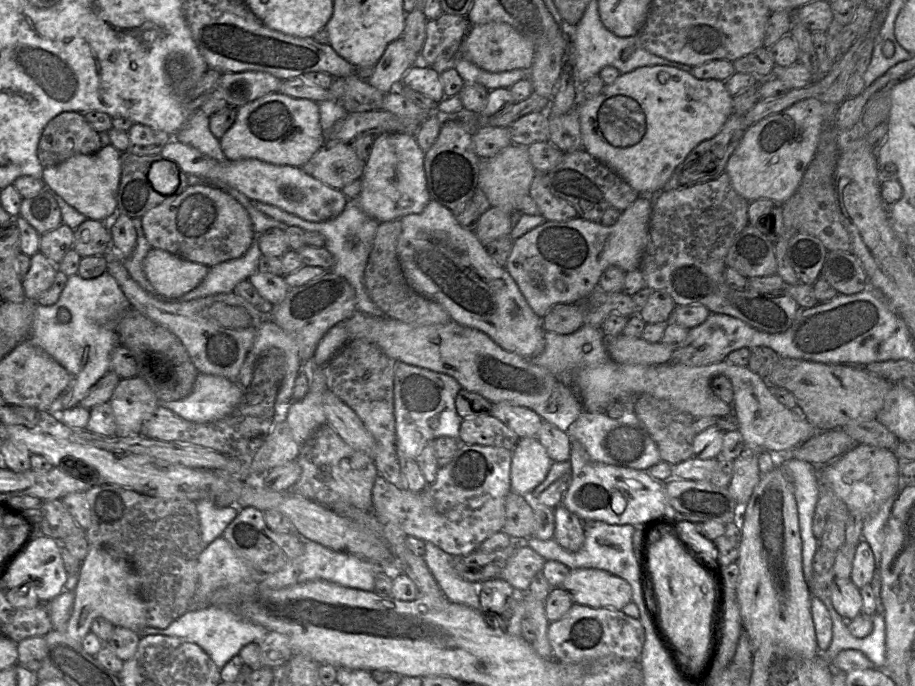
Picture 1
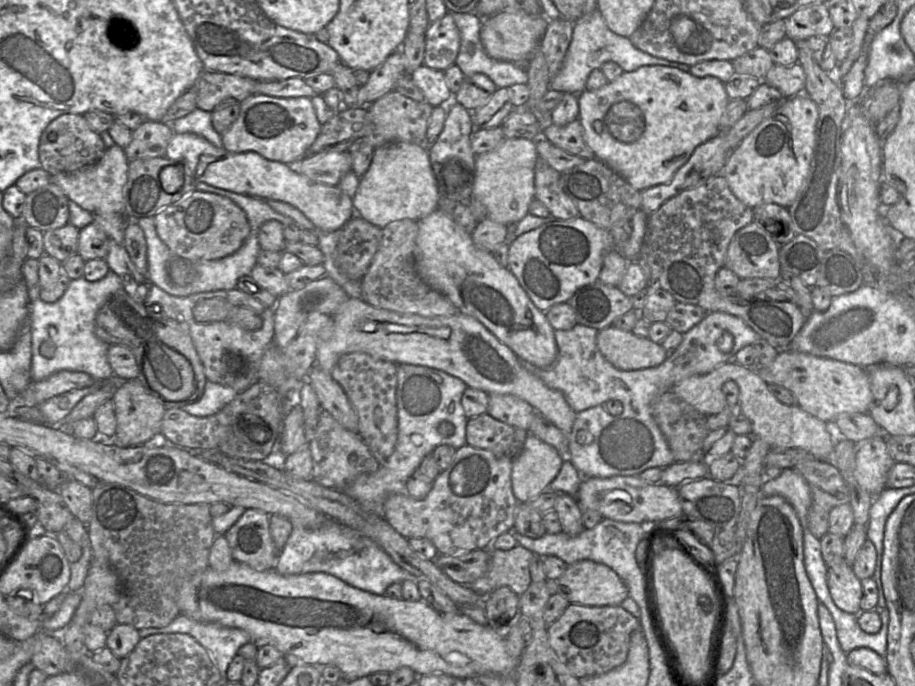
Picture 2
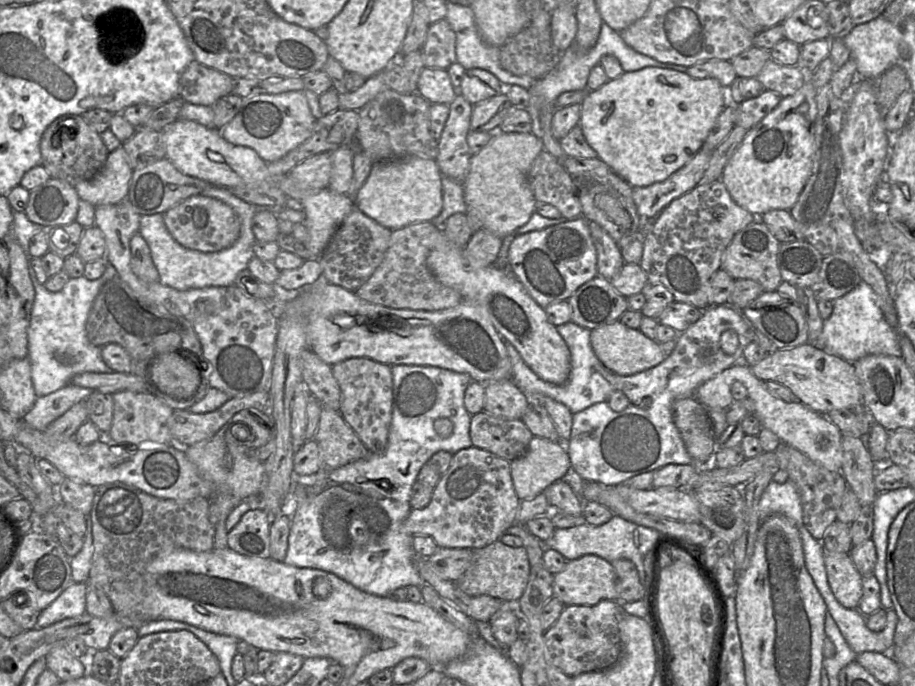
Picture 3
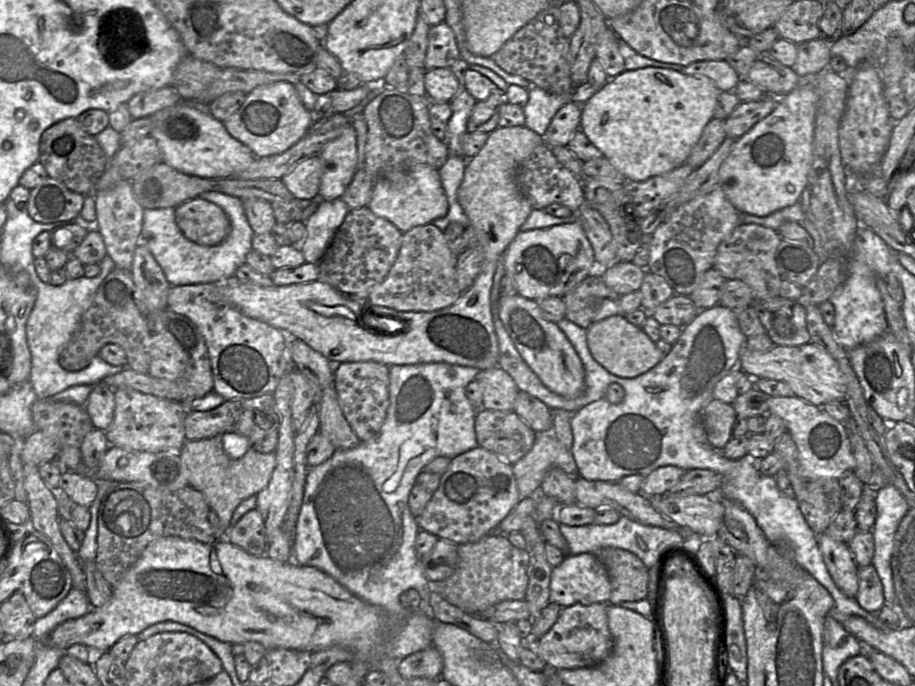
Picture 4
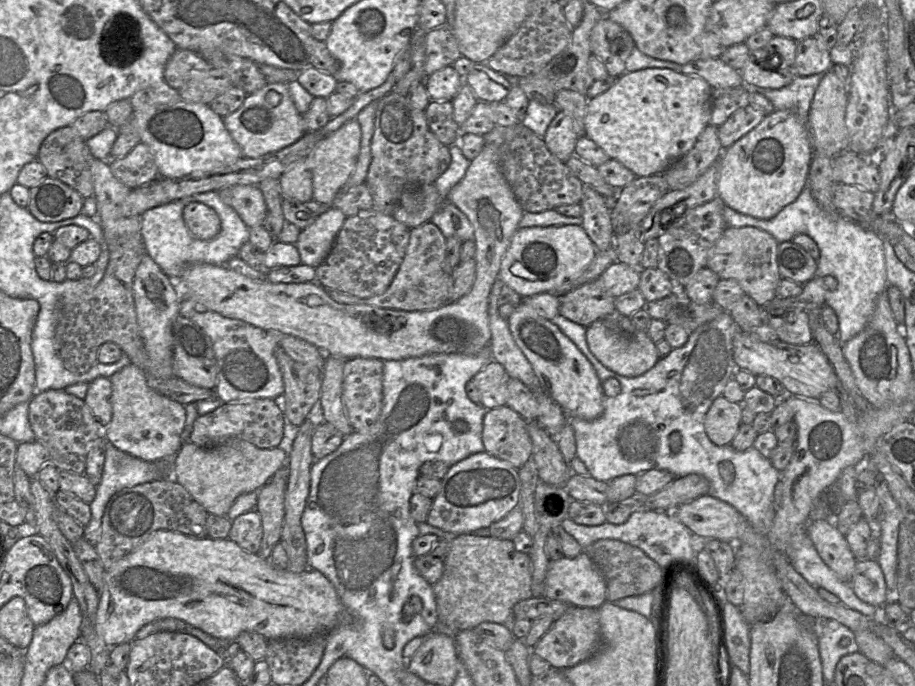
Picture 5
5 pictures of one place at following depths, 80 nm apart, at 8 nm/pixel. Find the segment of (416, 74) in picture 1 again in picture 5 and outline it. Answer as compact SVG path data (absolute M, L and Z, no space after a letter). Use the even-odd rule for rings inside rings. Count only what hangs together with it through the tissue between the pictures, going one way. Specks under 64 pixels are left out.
M452 65L435 71L425 79L430 101L452 101L463 83L464 78Z

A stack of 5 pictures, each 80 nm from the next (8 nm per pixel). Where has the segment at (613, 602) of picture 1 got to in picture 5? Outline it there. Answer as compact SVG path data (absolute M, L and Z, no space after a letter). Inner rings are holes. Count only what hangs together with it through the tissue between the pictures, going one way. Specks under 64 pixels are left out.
M583 551L575 558L565 556L550 562L544 584L544 596L568 605L599 609L607 601L606 580L597 564Z

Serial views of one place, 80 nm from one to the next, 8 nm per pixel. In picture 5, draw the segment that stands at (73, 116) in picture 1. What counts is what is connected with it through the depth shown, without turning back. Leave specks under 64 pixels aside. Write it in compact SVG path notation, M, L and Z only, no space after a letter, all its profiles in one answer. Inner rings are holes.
M72 125L51 132L41 144L37 159L47 171L48 177L55 178L76 190L84 199L94 195L91 171L93 155L84 140Z

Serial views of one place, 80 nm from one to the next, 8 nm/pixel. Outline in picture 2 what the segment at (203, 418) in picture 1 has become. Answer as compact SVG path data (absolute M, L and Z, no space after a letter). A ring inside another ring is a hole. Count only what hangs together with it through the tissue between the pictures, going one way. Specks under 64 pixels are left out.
M207 381L202 397L185 405L182 410L197 417L207 417L220 411L231 402L238 392L231 387Z

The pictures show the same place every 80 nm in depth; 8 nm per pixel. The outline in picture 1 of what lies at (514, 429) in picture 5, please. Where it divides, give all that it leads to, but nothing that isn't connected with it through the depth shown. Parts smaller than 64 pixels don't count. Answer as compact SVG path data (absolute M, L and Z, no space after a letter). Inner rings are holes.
M489 414L463 419L458 440L462 444L502 447L513 451L521 439L499 419Z

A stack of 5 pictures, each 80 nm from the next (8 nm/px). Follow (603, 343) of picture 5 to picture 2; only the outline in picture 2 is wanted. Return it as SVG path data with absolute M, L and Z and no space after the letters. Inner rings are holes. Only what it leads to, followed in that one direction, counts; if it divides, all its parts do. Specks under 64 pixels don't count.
M612 325L598 331L596 342L605 359L624 371L655 367L669 356L660 343Z

